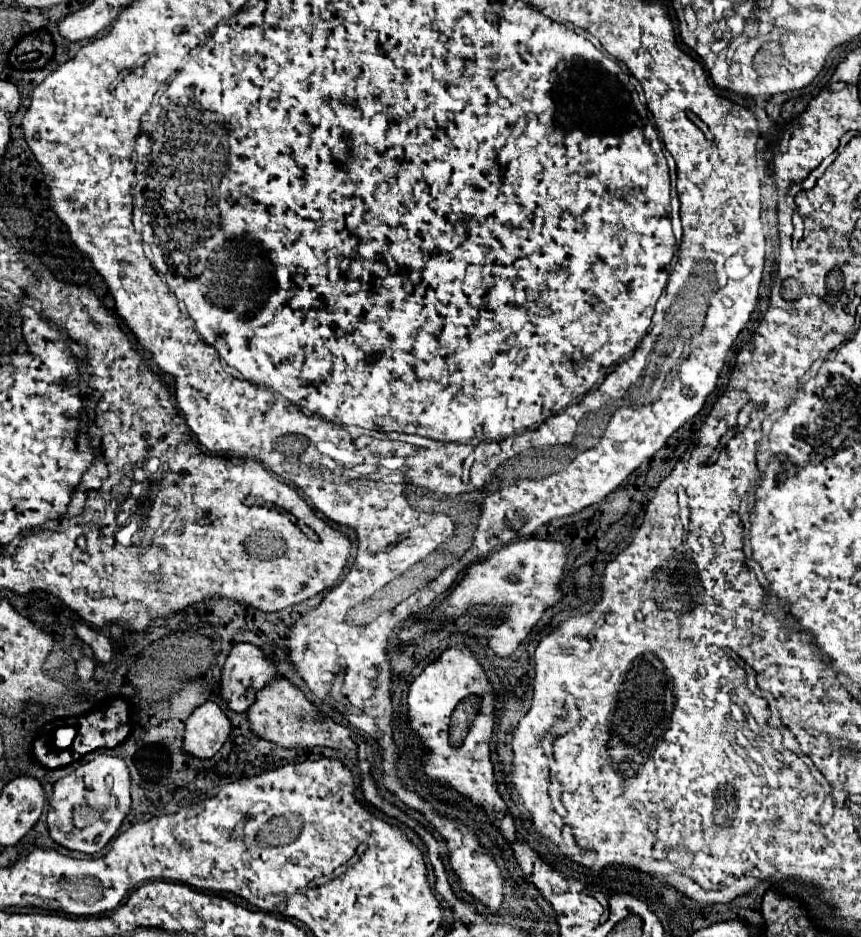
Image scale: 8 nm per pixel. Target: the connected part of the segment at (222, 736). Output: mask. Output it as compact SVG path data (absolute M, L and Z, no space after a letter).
M206 701L186 721L184 751L194 757L208 759L218 753L230 733L232 723L228 715L214 701Z

